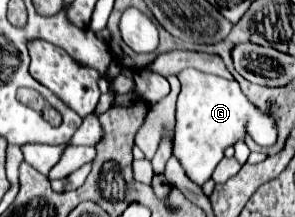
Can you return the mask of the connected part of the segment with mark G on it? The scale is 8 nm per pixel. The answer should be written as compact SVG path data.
M185 69L175 76L181 81L181 93L177 99L173 155L179 159L185 169L185 175L189 175L193 183L203 185L207 179L211 179L213 169L223 159L223 151L235 145L251 131L253 139L259 145L271 147L275 143L277 131L273 127L273 117L269 113L257 111L247 101L235 79L223 79L195 69Z

